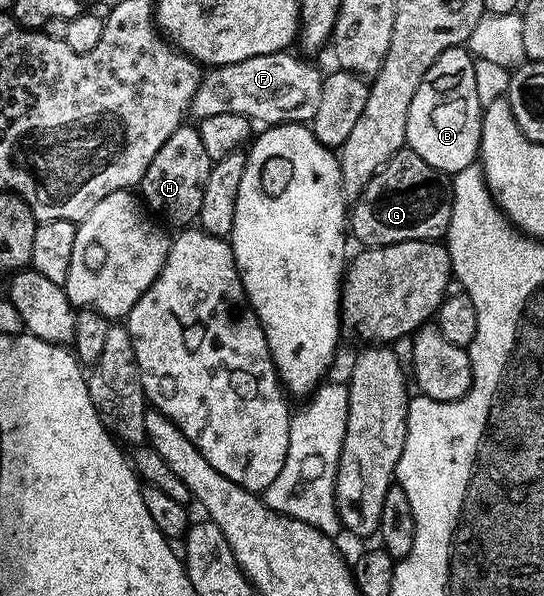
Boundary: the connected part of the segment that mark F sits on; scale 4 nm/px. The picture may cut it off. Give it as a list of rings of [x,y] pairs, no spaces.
[[[289,51],[267,53],[259,57],[247,57],[247,61],[235,61],[231,65],[214,67],[201,76],[199,89],[189,110],[194,120],[216,117],[218,113],[235,113],[254,124],[274,123],[308,124],[315,117],[323,92],[323,75],[317,72],[300,54]]]

